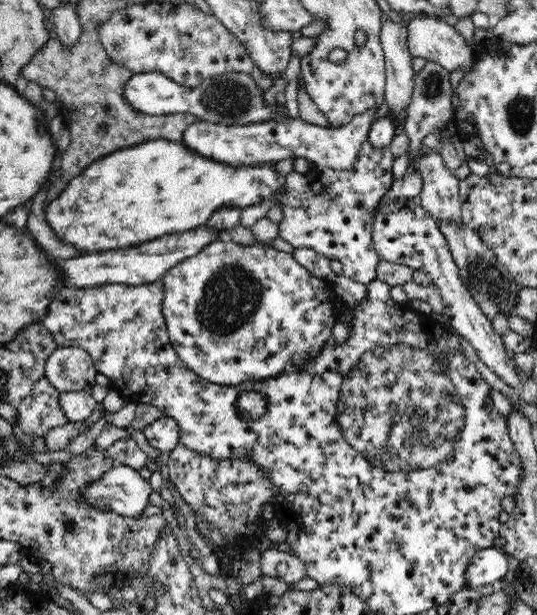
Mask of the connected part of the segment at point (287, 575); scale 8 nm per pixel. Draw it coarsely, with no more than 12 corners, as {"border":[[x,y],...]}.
{"border":[[270,547],[260,553],[261,575],[288,585],[306,575],[301,558]]}

